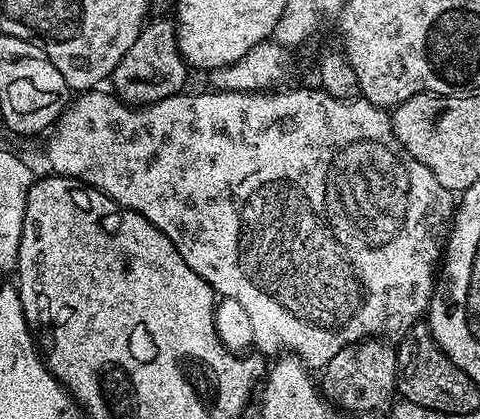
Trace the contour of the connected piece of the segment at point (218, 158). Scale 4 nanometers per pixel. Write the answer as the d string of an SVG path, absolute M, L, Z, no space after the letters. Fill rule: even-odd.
M94 88L78 93L76 97L70 101L65 107L64 114L57 119L55 129L52 131L53 139L49 142L49 162L53 165L52 173L63 178L78 178L82 184L93 186L99 192L103 192L111 200L115 200L120 206L126 210L134 210L137 214L141 214L151 224L155 224L155 228L159 228L167 236L167 240L171 240L171 244L175 244L175 248L179 252L179 256L183 256L183 260L187 260L187 268L195 268L195 272L199 272L199 276L203 276L203 280L207 280L207 284L213 289L214 295L230 298L233 302L238 302L245 309L245 318L249 321L249 330L253 333L253 342L258 351L262 355L276 355L278 352L288 352L292 357L300 358L306 366L310 368L324 368L331 360L331 356L335 356L335 352L340 352L347 344L355 344L362 342L365 338L374 336L393 336L389 334L397 334L396 336L404 336L408 334L409 329L418 325L426 317L429 309L429 302L433 299L435 289L435 275L439 270L439 263L443 258L445 243L449 240L449 231L453 225L453 216L455 213L455 198L447 188L443 188L439 184L439 180L435 180L435 176L423 164L419 164L419 160L415 160L415 156L411 156L411 152L407 152L407 148L403 148L399 144L399 140L393 131L393 119L388 109L376 106L367 101L366 98L348 98L347 100L339 100L335 96L331 96L326 90L314 88L314 90L285 90L278 89L276 92L258 92L256 94L244 94L243 92L223 92L222 90L210 89L209 94L189 94L190 92L182 92L175 96L167 96L158 102L152 102L150 106L134 108L121 101L120 98L112 93L104 94L104 89Z

